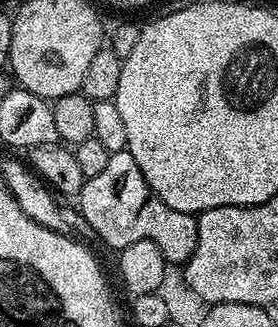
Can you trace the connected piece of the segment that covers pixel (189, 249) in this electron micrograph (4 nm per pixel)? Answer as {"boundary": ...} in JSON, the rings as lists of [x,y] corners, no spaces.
{"boundary":[[[127,150],[112,153],[100,173],[85,179],[78,197],[78,211],[93,228],[95,239],[109,244],[113,250],[130,246],[130,242],[149,240],[162,250],[162,258],[169,265],[182,266],[194,254],[194,246],[198,246],[196,216],[174,210],[153,196],[146,178],[142,178],[142,170],[138,170],[138,162]]]}

